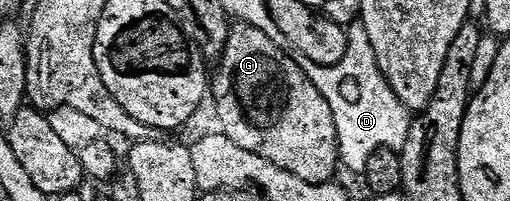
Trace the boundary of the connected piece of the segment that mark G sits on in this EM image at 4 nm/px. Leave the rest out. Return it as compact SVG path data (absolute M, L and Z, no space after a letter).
M238 22L230 30L225 51L221 54L217 75L211 79L211 95L217 98L217 119L221 122L220 130L239 149L259 153L267 161L295 173L301 181L308 183L334 182L336 171L339 171L341 153L337 140L335 117L331 105L319 93L319 89L307 77L300 62L284 46L276 44L266 33L252 27L251 24Z

